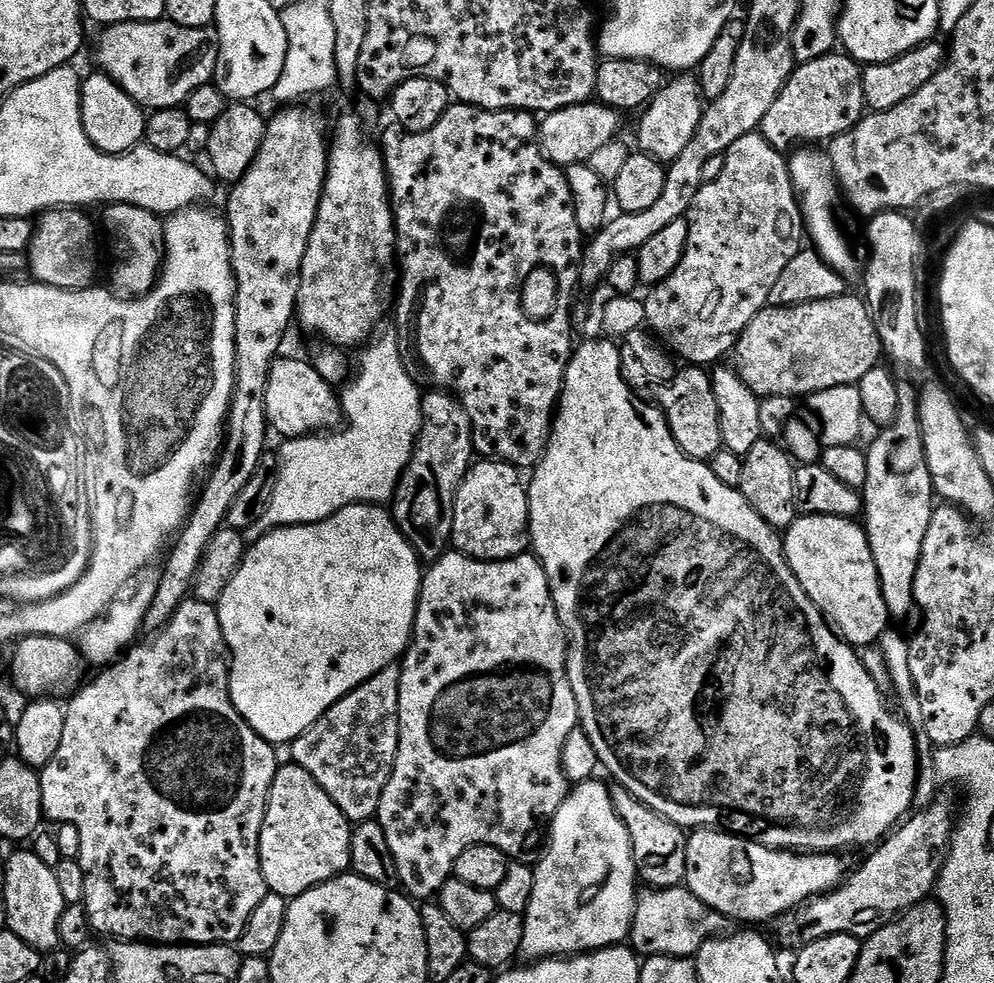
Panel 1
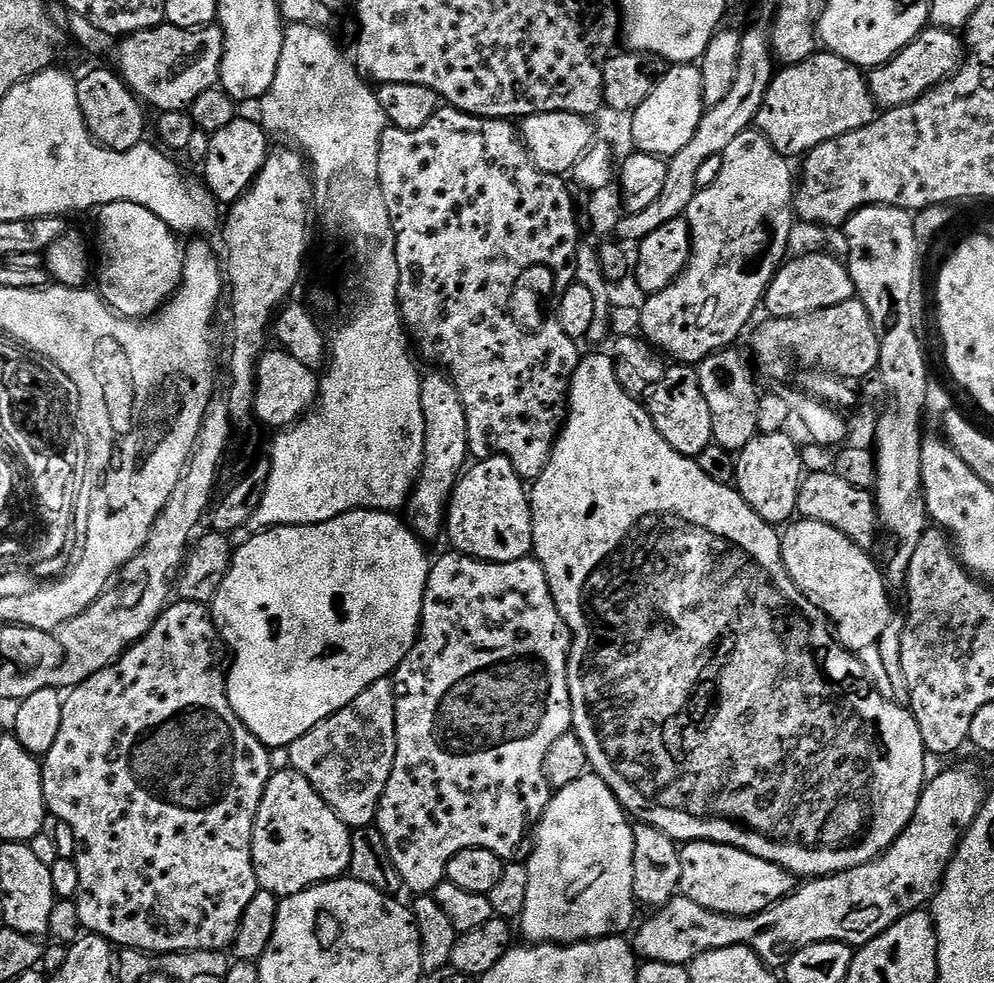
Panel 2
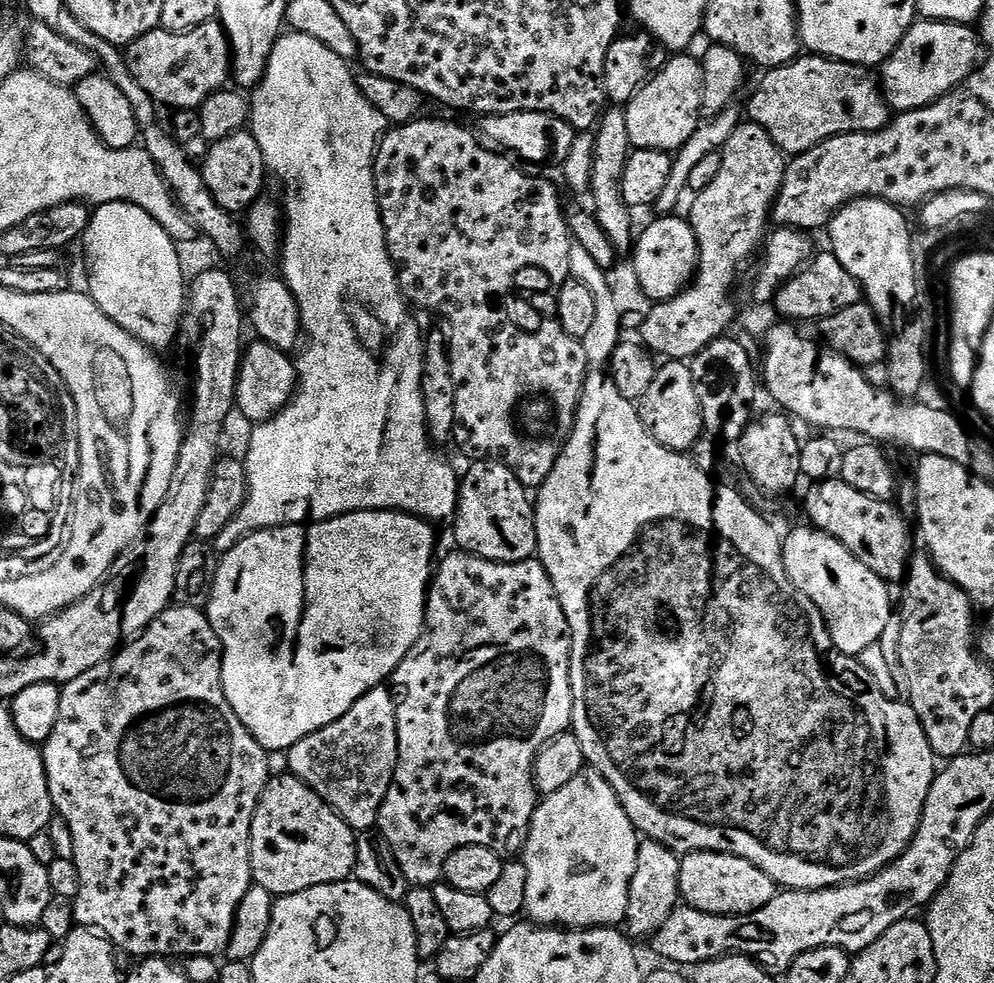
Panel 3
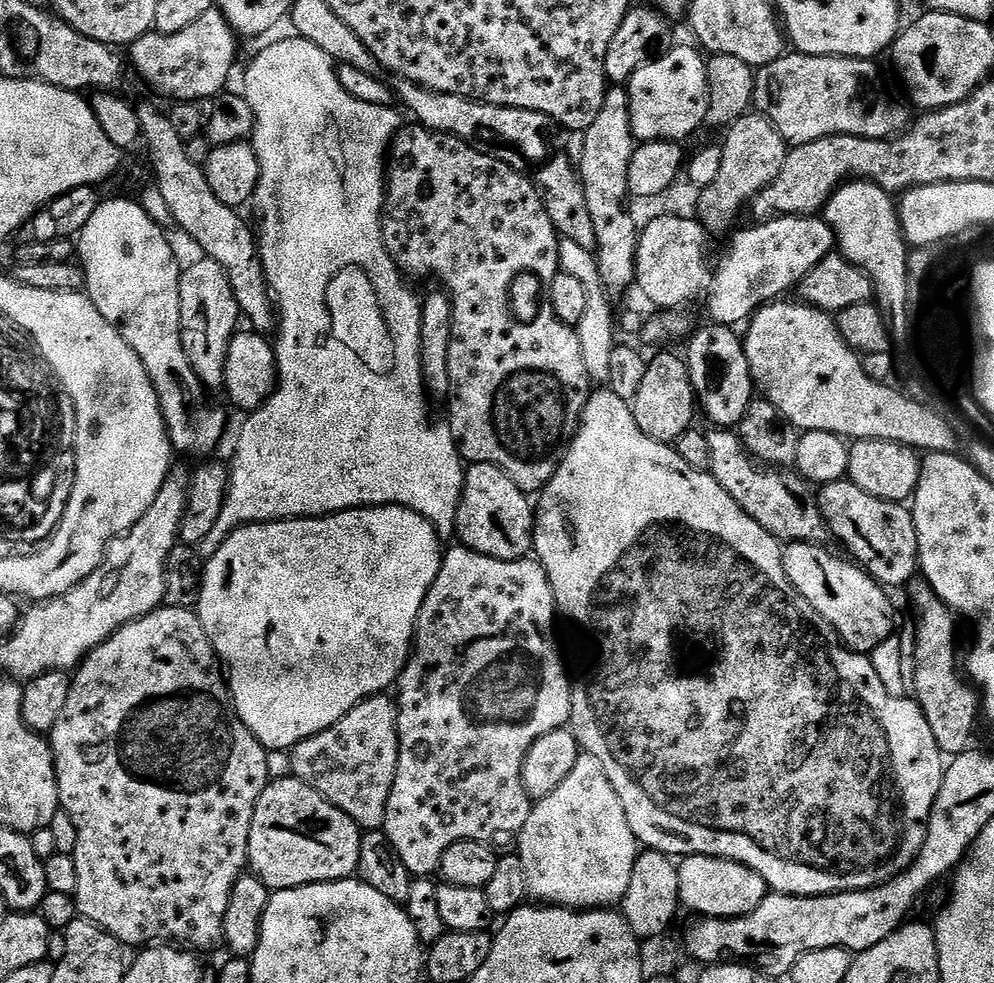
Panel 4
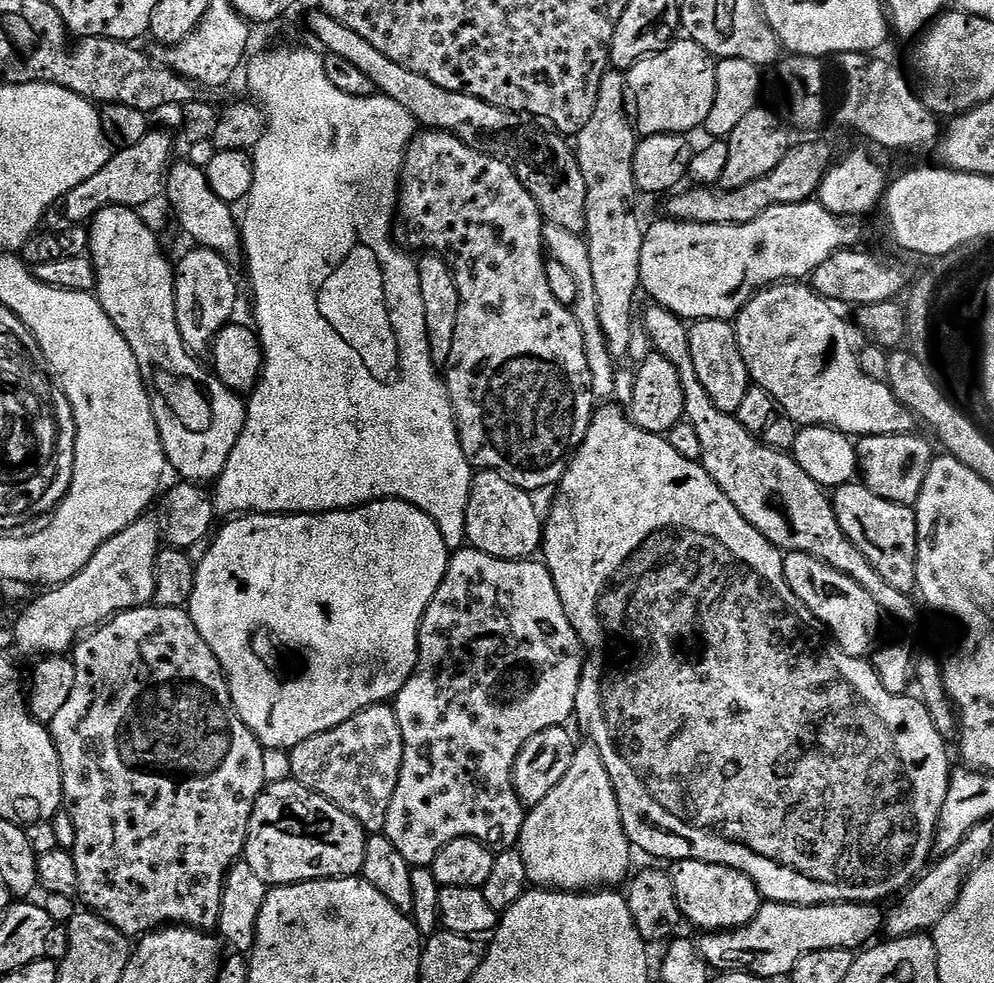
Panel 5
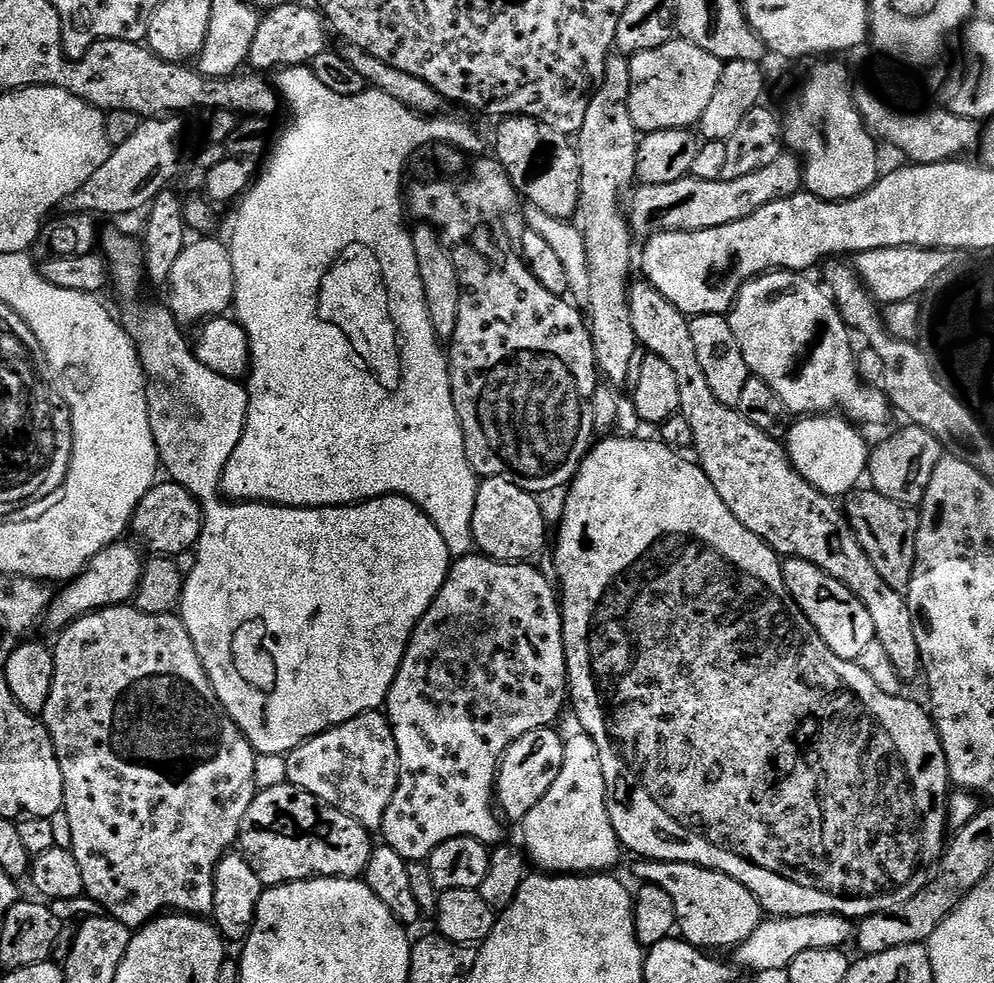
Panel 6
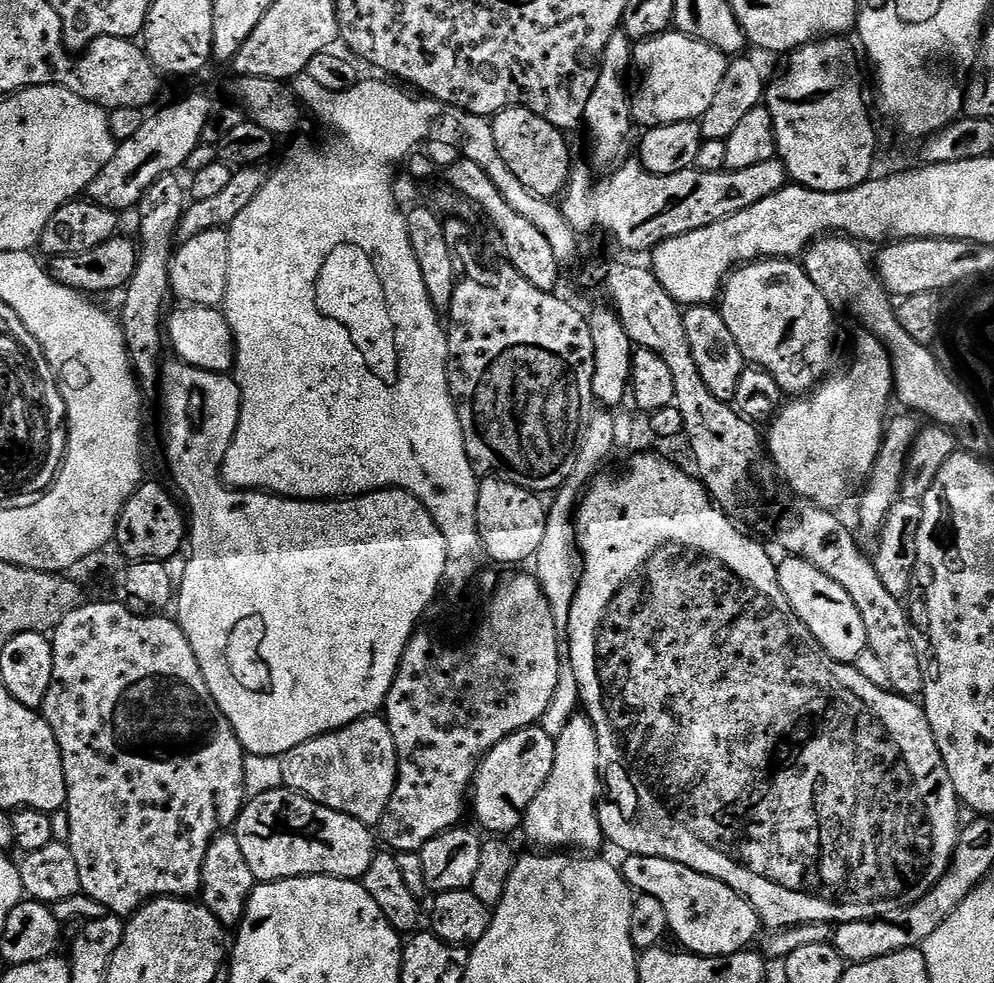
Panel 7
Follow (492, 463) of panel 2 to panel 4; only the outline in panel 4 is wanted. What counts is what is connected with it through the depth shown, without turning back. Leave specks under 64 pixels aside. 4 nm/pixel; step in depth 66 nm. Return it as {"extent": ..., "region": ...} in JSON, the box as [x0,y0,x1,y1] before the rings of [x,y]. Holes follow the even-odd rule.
{"extent":[456,464,534,560],"region":[[[474,464],[465,471],[464,493],[456,515],[456,536],[465,548],[483,556],[499,560],[522,560],[534,548],[534,504],[529,493],[522,491],[498,466],[493,464]]]}

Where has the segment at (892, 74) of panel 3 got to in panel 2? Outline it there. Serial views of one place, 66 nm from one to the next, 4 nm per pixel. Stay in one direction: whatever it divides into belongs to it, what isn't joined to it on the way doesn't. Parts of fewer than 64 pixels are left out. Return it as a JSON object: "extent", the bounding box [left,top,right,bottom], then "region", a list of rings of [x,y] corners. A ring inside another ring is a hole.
{"extent":[867,26,965,109],"region":[[[929,26],[893,59],[867,73],[868,89],[881,109],[906,106],[947,80],[964,59],[965,47],[953,29]]]}

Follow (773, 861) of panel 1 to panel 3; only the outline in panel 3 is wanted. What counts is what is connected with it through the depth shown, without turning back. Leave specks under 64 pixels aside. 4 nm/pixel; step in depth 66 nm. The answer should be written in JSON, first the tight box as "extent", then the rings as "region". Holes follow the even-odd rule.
{"extent":[680,852,778,916],"region":[[[689,852],[680,861],[680,894],[689,908],[719,916],[745,916],[747,912],[769,904],[778,895],[778,885],[761,868],[746,862],[746,858],[725,852]]]}

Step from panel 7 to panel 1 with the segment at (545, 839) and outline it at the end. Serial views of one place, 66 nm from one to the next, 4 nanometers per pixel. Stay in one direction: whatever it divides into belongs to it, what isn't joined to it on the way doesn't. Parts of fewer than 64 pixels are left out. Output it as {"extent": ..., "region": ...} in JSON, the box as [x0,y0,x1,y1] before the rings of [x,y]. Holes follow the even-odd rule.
{"extent":[519,778,638,961],"region":[[[593,778],[575,785],[560,809],[552,815],[548,853],[534,868],[534,894],[523,914],[524,933],[519,955],[525,961],[550,960],[597,952],[623,945],[629,939],[638,895],[638,877],[632,861],[628,831],[612,806],[608,786]]]}

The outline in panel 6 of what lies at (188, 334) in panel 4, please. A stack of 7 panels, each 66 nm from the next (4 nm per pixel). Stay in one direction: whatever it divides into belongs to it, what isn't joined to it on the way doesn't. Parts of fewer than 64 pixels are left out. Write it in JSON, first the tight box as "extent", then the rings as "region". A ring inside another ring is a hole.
{"extent":[166,236,236,326],"region":[[[202,236],[194,240],[185,245],[177,262],[174,262],[174,270],[170,270],[166,285],[167,307],[171,308],[172,316],[181,326],[196,326],[211,320],[213,316],[223,316],[233,307],[236,299],[234,266],[229,245],[214,239],[214,236]]]}

